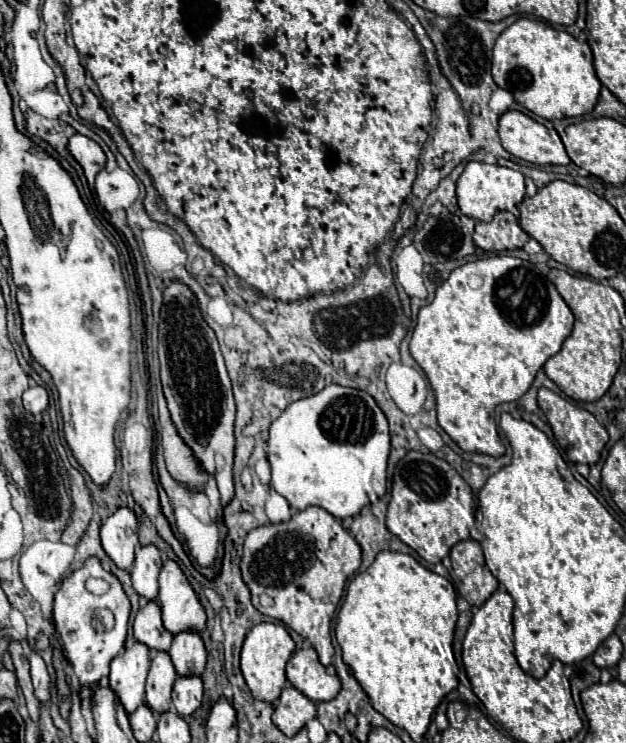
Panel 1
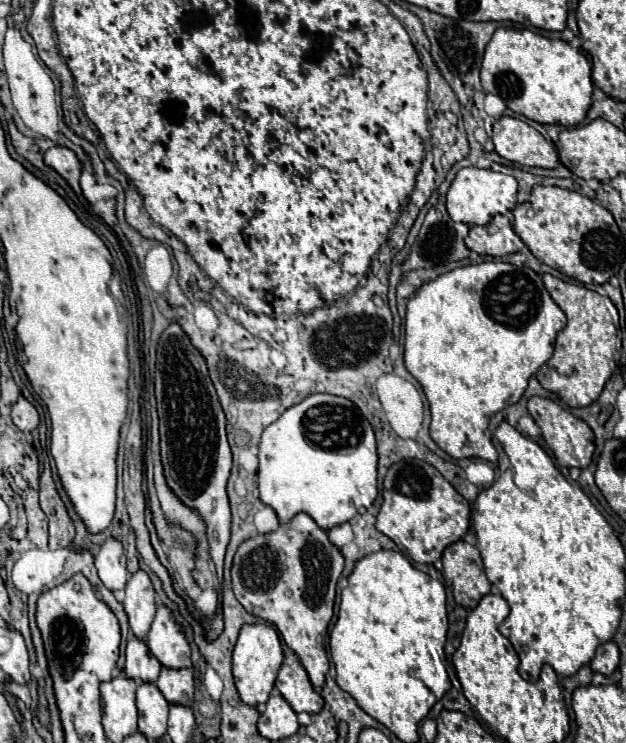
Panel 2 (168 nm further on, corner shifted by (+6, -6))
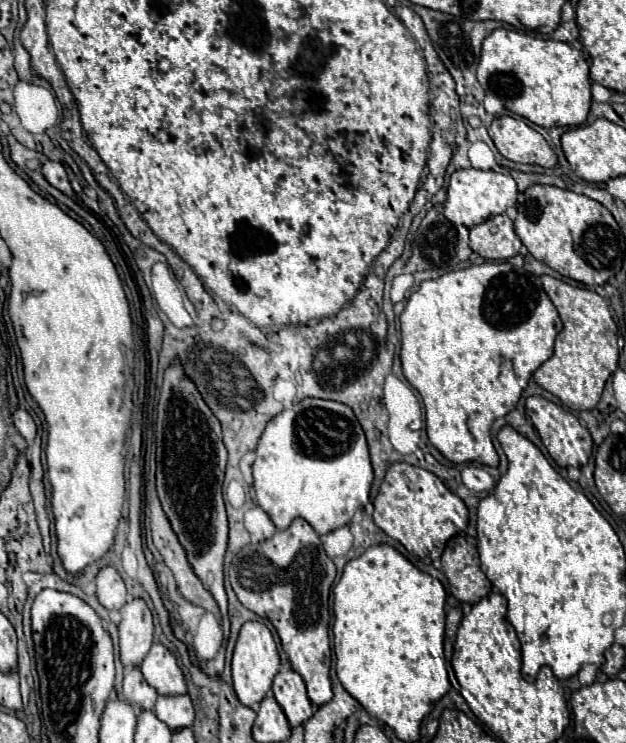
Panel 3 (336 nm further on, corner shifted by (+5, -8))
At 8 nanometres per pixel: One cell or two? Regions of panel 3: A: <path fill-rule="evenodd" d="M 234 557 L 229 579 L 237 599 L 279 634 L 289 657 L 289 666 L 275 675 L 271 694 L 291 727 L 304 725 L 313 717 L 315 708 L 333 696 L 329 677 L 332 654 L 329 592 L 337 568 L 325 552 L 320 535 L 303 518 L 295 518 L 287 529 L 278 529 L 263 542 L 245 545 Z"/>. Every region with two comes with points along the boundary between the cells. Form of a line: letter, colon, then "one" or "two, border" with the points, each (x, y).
A: two, border (289, 666), (301, 676), (308, 699), (315, 707)

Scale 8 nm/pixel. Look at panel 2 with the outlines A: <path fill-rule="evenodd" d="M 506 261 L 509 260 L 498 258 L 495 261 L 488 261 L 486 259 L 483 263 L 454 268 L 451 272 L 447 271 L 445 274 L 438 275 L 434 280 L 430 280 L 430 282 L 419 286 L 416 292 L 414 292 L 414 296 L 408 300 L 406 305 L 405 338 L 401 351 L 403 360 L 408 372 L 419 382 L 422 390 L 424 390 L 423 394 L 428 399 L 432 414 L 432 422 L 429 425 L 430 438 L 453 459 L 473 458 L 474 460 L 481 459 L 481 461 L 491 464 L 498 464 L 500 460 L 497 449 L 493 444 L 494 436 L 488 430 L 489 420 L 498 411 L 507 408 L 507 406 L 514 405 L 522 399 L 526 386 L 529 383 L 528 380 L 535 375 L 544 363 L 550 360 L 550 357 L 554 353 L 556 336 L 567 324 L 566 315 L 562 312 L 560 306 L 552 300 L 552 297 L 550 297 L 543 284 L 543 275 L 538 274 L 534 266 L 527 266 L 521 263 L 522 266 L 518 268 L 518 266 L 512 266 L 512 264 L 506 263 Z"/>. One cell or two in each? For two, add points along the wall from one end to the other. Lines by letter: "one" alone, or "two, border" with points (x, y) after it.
A: one

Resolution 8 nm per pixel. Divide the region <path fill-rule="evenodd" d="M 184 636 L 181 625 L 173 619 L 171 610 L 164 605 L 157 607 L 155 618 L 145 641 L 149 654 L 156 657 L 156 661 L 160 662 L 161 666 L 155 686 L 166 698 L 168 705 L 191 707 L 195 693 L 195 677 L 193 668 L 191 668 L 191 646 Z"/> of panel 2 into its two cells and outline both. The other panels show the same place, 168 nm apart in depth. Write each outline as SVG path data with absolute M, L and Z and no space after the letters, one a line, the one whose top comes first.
M164 605L157 607L145 643L149 654L156 657L161 668L180 670L192 666L191 646L184 636L171 610Z
M161 668L155 686L166 698L168 705L191 707L194 698L195 677L193 668L170 670Z

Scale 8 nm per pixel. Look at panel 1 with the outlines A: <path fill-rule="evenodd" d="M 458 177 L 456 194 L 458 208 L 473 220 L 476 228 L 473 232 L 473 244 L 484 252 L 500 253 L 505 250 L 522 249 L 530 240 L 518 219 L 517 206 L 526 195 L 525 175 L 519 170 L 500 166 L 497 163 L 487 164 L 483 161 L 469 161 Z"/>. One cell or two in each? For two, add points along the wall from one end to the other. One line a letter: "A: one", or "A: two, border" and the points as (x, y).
A: two, border (517, 214), (501, 210), (489, 221), (476, 221)

